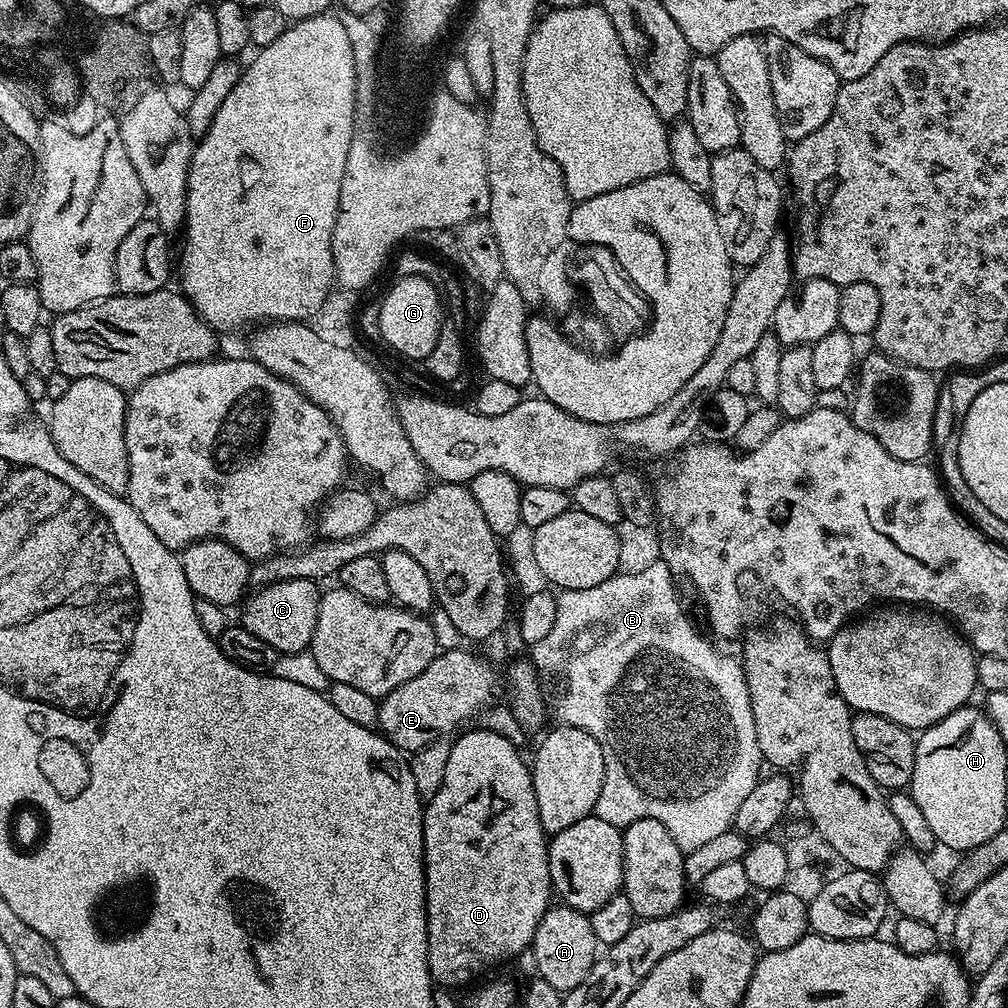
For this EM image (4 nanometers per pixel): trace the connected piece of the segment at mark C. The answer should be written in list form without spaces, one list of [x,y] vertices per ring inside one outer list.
[[[294,578],[274,582],[274,586],[255,589],[243,601],[242,627],[250,630],[250,634],[262,638],[262,642],[274,646],[278,654],[309,651],[314,638],[314,626],[318,622],[318,606],[322,595],[321,589],[316,588],[319,588],[317,581]]]

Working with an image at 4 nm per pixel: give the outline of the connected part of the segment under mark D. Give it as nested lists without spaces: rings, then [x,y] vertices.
[[[479,731],[457,735],[457,740],[451,741],[442,786],[438,786],[438,794],[427,801],[424,809],[428,969],[433,981],[448,990],[470,983],[487,968],[518,955],[523,948],[525,951],[554,900],[548,869],[549,841],[539,822],[529,765],[524,765],[521,749],[502,734]]]

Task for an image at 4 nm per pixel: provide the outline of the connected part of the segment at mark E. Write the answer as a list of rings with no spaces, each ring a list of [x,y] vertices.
[[[464,648],[441,651],[410,682],[402,682],[390,694],[379,701],[380,709],[376,719],[379,731],[394,747],[405,754],[421,752],[428,744],[455,733],[459,724],[464,724],[476,711],[493,707],[496,691],[502,688],[502,680],[480,656]]]

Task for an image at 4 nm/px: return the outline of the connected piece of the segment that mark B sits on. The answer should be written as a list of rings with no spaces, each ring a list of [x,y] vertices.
[[[663,562],[648,566],[636,574],[617,574],[598,586],[590,586],[587,592],[582,590],[563,590],[556,596],[556,613],[554,627],[542,642],[531,645],[530,657],[540,674],[557,672],[564,679],[564,689],[556,700],[556,716],[560,724],[580,727],[587,734],[592,734],[598,740],[605,758],[605,781],[598,795],[594,814],[602,818],[602,822],[610,822],[615,828],[625,829],[629,824],[642,818],[654,818],[666,826],[670,838],[674,838],[681,852],[687,854],[698,850],[705,842],[710,842],[717,834],[729,831],[735,825],[738,806],[750,795],[750,790],[762,779],[760,764],[762,757],[758,750],[758,740],[754,734],[754,718],[750,710],[750,694],[746,686],[744,670],[739,659],[723,656],[711,639],[703,640],[696,633],[694,625],[688,621],[680,600],[676,597],[672,571]]]

